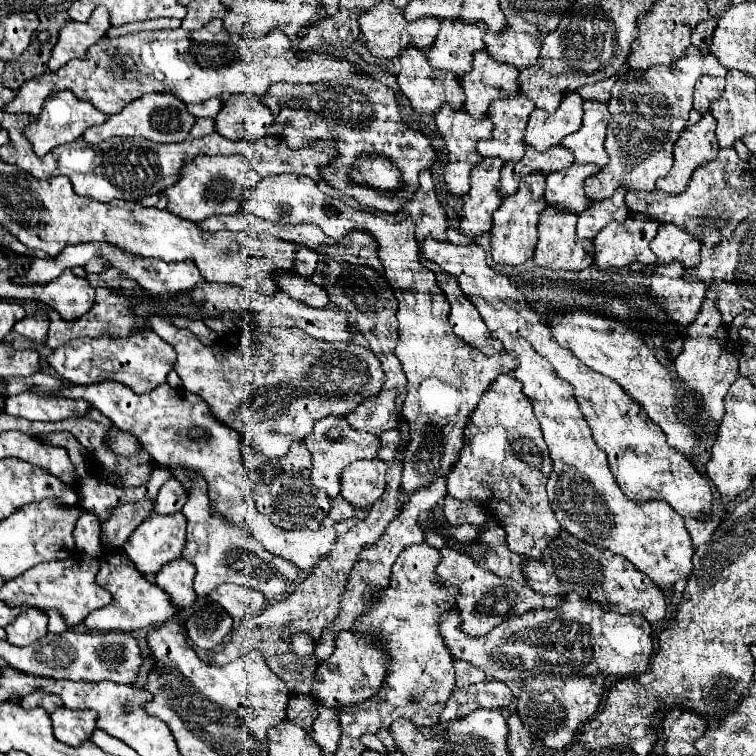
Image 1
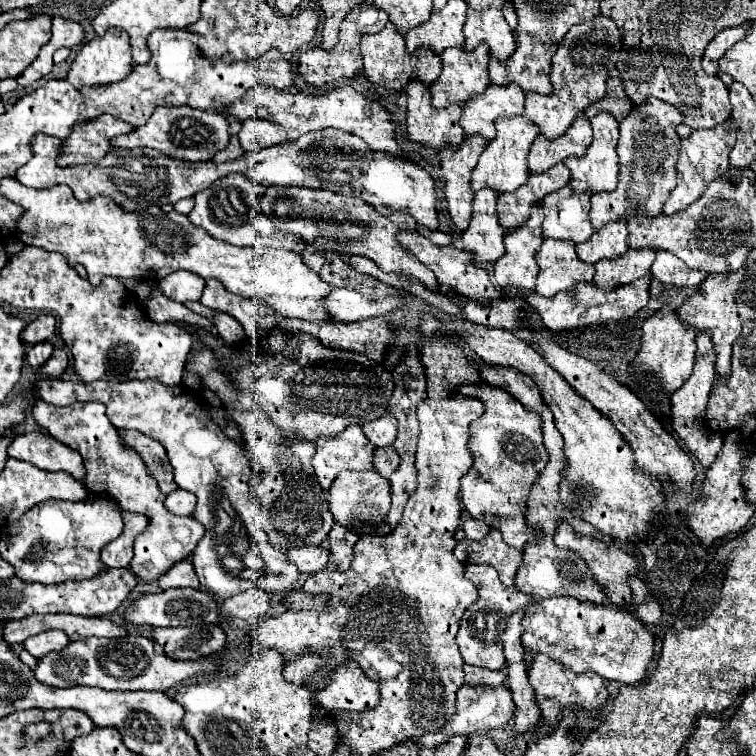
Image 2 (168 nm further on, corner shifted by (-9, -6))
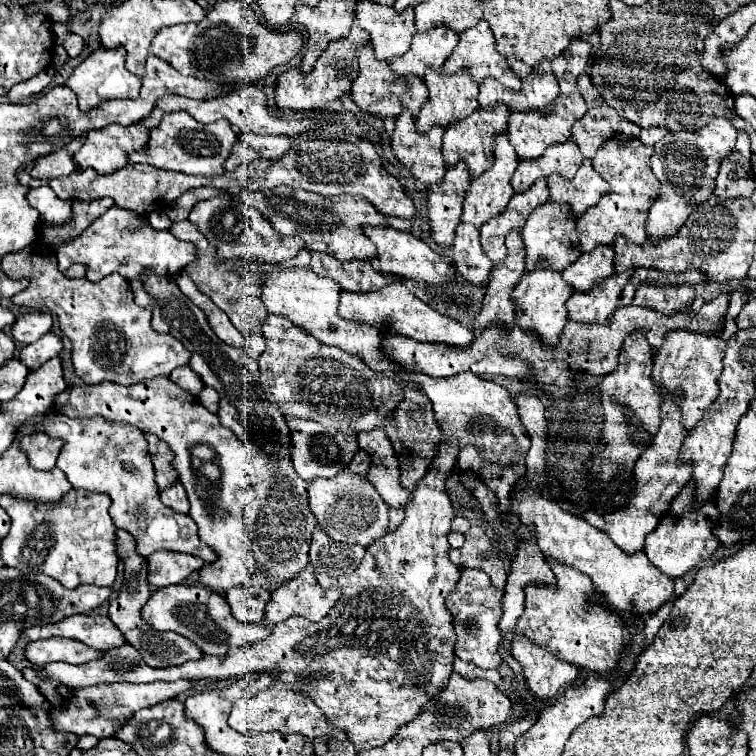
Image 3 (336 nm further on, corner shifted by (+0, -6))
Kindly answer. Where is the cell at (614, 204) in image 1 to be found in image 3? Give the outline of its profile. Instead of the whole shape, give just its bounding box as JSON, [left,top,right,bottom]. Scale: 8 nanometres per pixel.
[562,244,614,290]

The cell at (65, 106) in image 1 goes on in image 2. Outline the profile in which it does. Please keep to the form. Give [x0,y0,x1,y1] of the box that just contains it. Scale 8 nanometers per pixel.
[59,114,135,166]

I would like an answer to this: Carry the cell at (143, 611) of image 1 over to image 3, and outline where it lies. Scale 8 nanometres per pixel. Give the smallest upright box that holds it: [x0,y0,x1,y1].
[142,584,266,654]

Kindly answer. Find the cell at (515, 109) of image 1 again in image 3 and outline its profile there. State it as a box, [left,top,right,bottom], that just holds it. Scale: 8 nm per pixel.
[462,132,518,226]

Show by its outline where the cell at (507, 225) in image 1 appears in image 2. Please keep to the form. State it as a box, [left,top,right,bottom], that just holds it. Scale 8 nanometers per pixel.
[493,206,543,292]

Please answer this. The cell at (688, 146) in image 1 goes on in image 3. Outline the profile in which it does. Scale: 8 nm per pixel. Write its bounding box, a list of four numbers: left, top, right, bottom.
[646,118,736,238]

